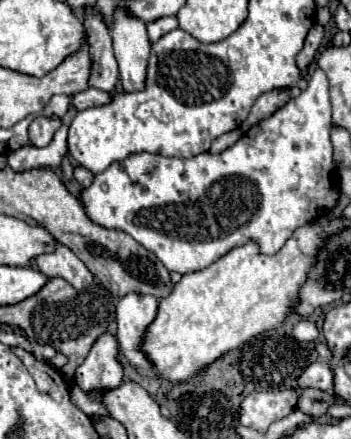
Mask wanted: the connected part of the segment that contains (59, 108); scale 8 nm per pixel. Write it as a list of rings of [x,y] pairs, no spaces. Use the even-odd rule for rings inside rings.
[[[54,95],[50,105],[46,107],[46,115],[56,115],[56,117],[64,117],[66,111],[70,107],[70,97],[68,95]]]

